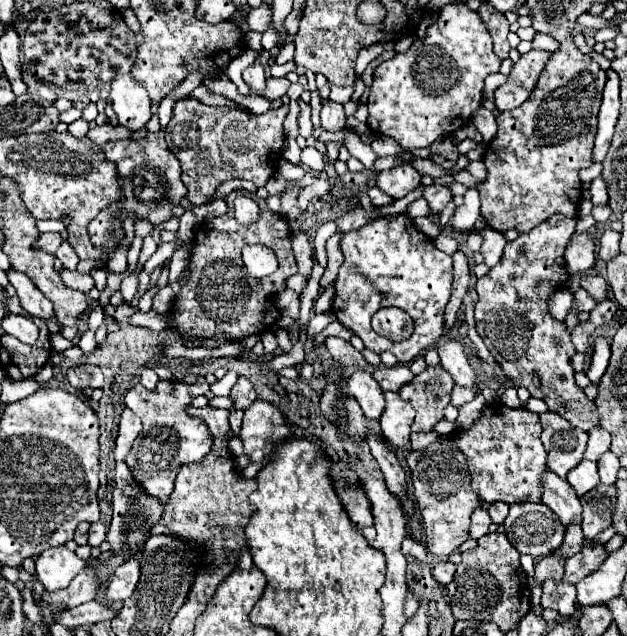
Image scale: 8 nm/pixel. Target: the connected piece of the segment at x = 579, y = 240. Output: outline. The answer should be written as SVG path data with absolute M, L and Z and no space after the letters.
M585 230L585 232L575 232L571 236L571 242L565 248L565 266L569 274L583 272L595 266L595 252L597 244L595 238Z

